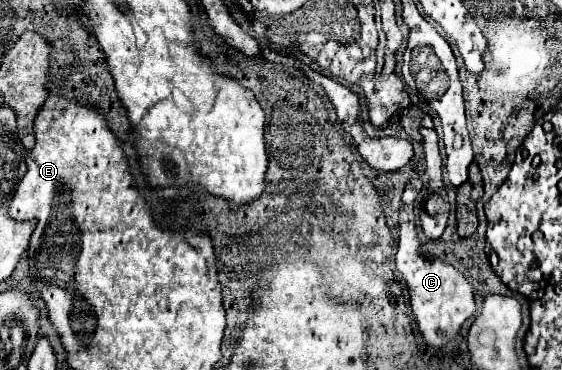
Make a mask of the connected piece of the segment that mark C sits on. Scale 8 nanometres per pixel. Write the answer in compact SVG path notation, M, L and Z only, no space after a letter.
M416 177L412 179L402 195L402 207L400 207L400 241L398 241L398 253L396 253L396 269L404 275L408 289L410 289L410 305L412 305L412 315L416 317L418 331L422 333L422 339L426 341L428 347L440 349L448 341L452 341L462 323L470 319L476 313L476 301L474 301L474 291L472 285L464 279L464 275L454 269L452 265L442 263L440 259L428 261L420 249L420 239L418 231L414 225L414 199L422 189L422 181Z

